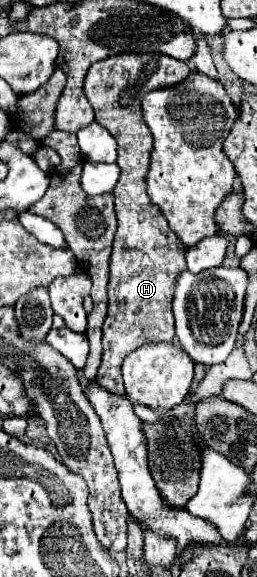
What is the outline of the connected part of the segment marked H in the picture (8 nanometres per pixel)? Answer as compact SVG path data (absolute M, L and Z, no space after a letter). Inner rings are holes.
M121 53L115 57L107 57L103 61L97 61L89 67L85 77L85 95L93 105L95 121L99 121L117 141L117 165L121 167L121 177L117 181L117 187L113 191L115 195L115 213L117 213L117 233L111 253L111 279L109 279L109 311L107 319L103 323L103 361L97 373L95 383L103 389L107 389L113 395L123 395L125 389L121 385L121 363L123 359L137 349L137 345L145 343L171 343L175 337L173 329L173 291L177 285L177 277L187 269L185 265L185 253L187 247L181 243L177 233L171 231L169 223L161 215L159 207L151 201L147 195L147 171L149 171L149 157L153 151L153 135L143 121L141 111L141 97L143 93L155 91L155 89L167 89L183 83L189 77L191 69L185 61L171 59L161 53Z

